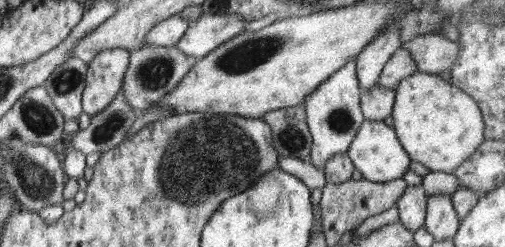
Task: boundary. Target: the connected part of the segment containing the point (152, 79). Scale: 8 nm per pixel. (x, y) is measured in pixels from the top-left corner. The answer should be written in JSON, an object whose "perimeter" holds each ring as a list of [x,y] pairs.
{"perimeter":[[[140,46],[130,51],[130,64],[124,74],[122,93],[137,111],[159,104],[167,94],[181,84],[187,73],[198,64],[198,59],[184,54],[177,47],[168,46]]]}

